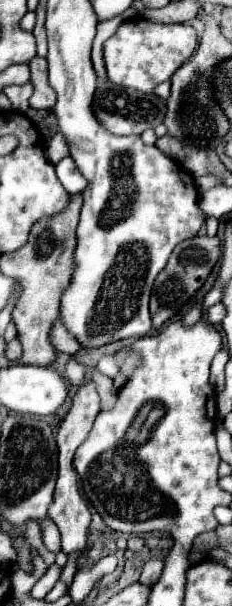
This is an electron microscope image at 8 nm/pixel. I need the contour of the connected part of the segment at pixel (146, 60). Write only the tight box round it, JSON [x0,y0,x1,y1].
[104,16,196,92]

